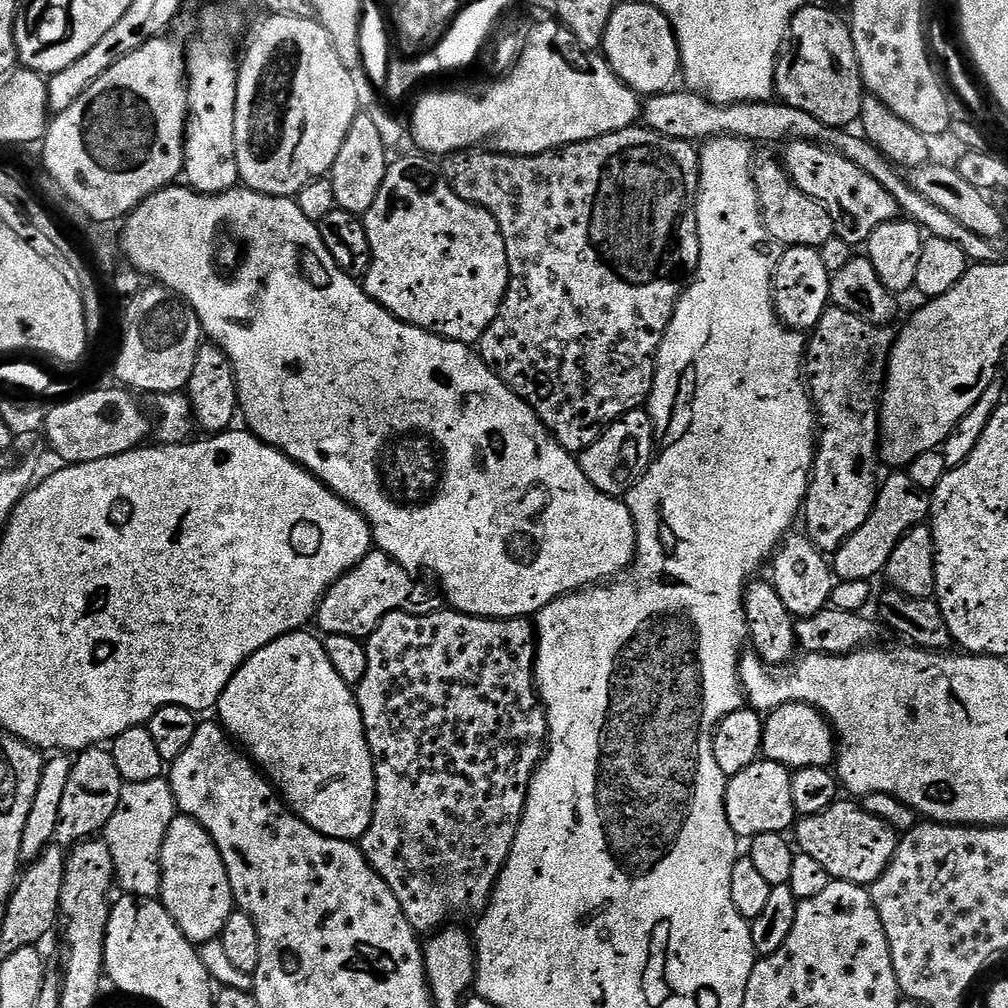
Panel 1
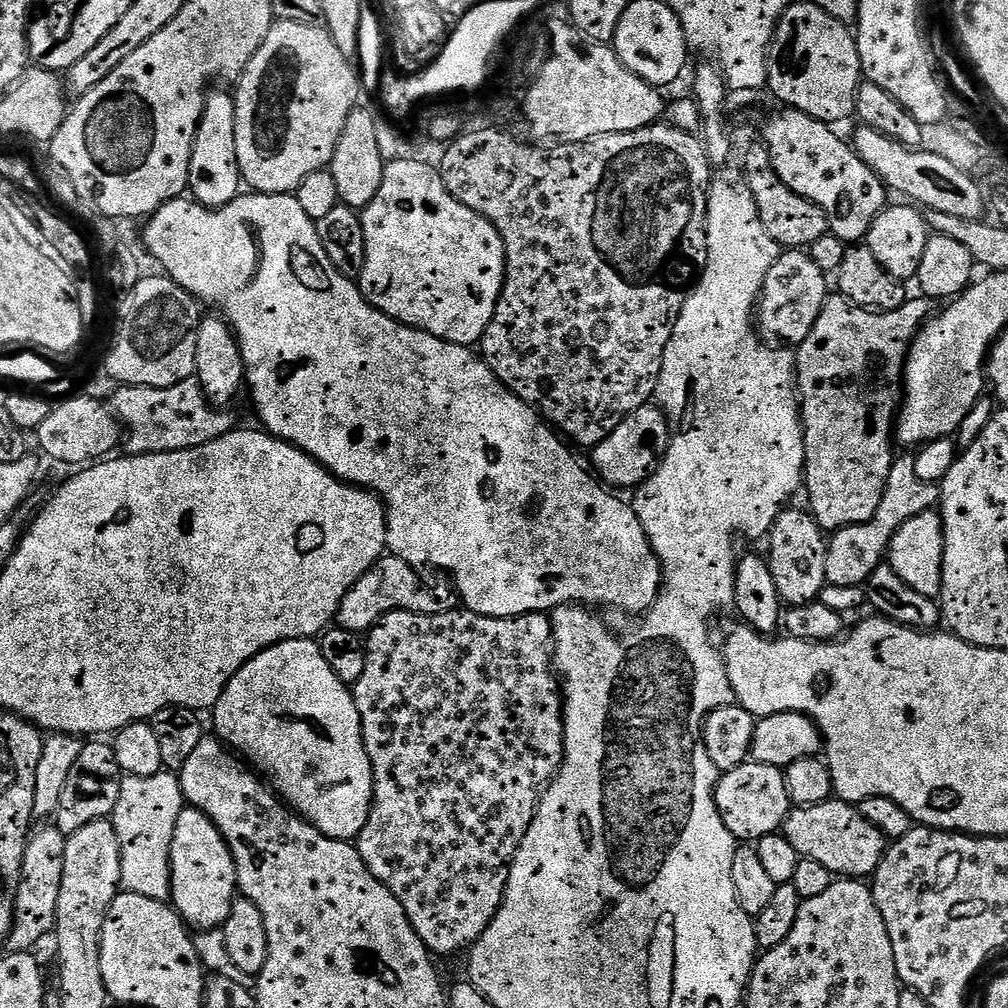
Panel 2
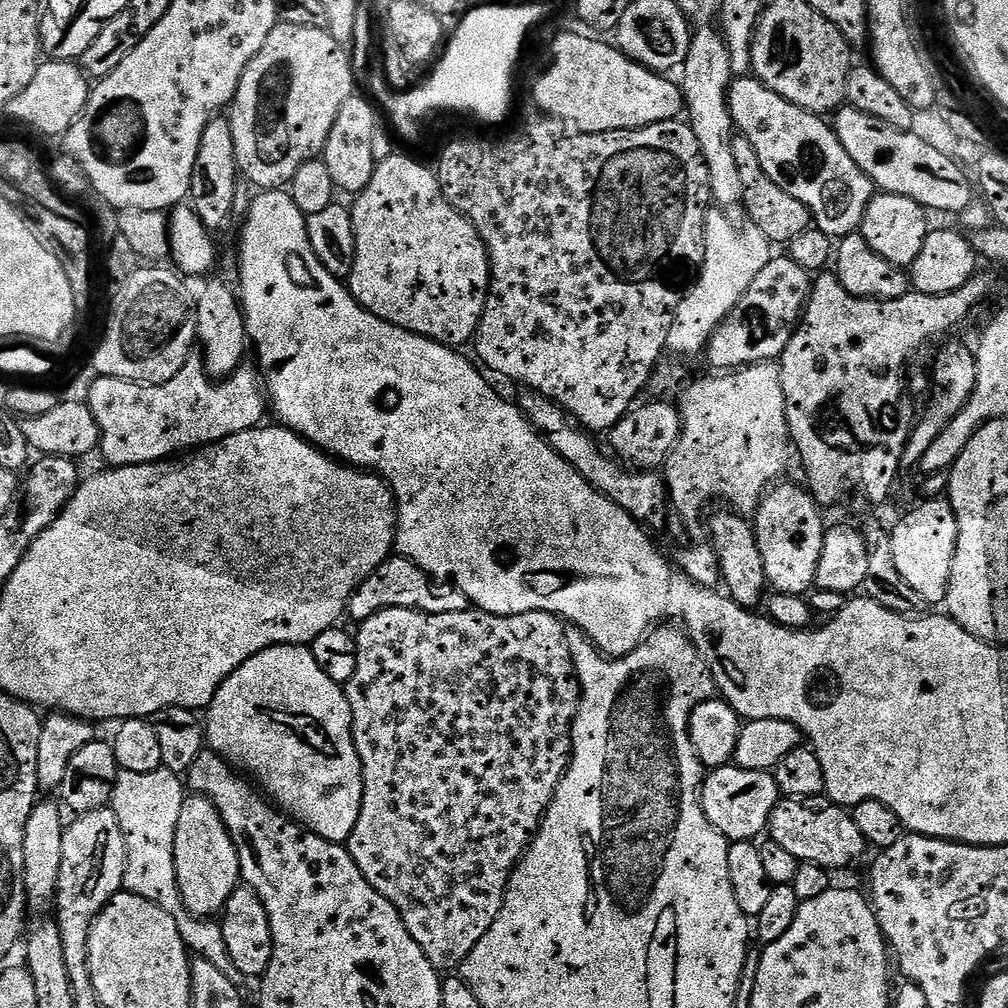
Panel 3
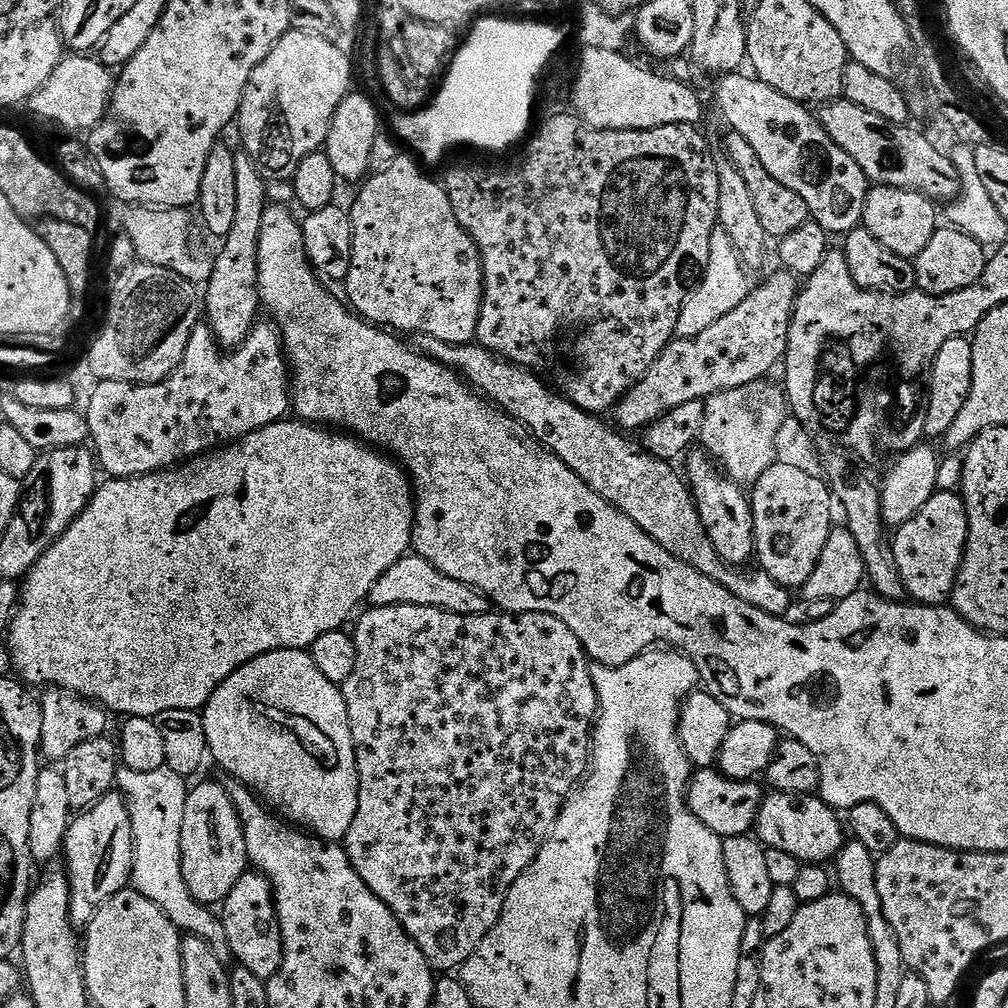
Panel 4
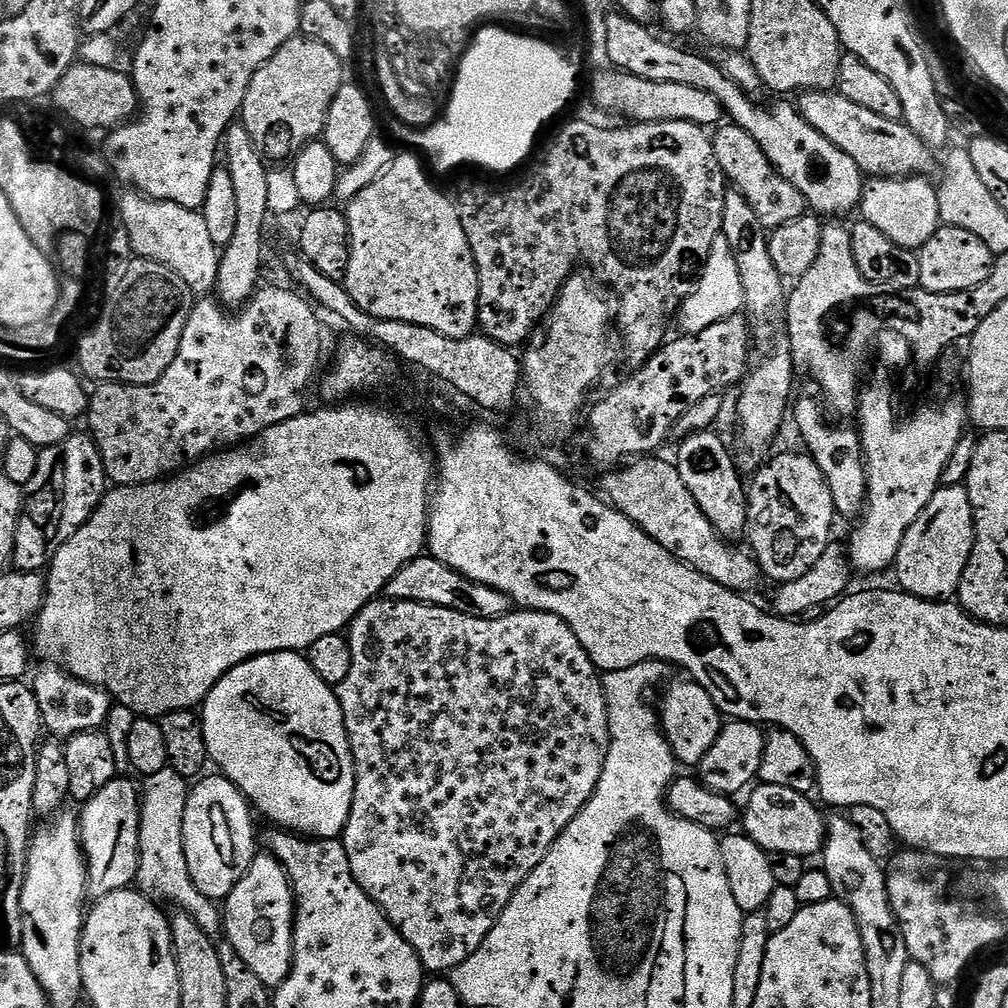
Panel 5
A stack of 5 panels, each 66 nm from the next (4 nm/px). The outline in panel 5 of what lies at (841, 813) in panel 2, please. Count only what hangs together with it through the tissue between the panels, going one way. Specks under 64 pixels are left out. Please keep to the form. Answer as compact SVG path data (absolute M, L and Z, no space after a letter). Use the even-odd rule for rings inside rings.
M757 783L747 793L748 805L742 808L743 831L762 850L778 854L798 854L805 858L819 853L824 846L826 816L816 809L817 801L811 795L798 790L786 790L786 786L770 786Z

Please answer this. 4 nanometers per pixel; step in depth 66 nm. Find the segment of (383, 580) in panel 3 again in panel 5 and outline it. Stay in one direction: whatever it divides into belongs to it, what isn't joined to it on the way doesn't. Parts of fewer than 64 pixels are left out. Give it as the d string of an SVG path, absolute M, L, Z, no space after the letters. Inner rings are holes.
M421 554L417 560L412 560L394 578L390 578L386 589L389 600L405 600L419 604L433 604L439 608L458 610L462 614L470 614L474 618L498 618L510 610L508 597L498 590L486 586L482 582L474 582L462 574L458 574L450 566L435 560L430 554Z

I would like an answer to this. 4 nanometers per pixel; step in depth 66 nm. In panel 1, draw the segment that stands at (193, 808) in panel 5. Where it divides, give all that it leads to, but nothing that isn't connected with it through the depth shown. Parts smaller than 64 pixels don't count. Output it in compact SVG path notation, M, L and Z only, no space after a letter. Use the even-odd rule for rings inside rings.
M177 814L170 822L166 842L162 842L160 873L162 882L158 899L184 937L197 946L219 938L226 918L234 911L230 878L222 854L218 854L218 846L214 846L214 838L210 838L194 818Z

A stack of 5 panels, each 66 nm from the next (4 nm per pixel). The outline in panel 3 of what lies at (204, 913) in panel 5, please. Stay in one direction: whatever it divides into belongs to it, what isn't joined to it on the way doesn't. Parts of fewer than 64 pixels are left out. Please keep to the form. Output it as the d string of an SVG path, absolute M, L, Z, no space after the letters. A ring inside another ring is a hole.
M168 768L150 770L150 774L121 771L112 791L110 806L126 838L123 891L138 894L138 898L146 898L146 902L154 902L154 906L162 906L162 910L174 918L178 934L182 934L182 942L188 947L189 953L206 958L206 962L222 970L222 975L230 978L236 988L244 990L250 984L250 977L234 966L222 926L215 919L193 916L186 902L182 902L182 890L178 890L178 874L174 870L174 834L178 831L178 817L182 815L185 795L185 781Z

